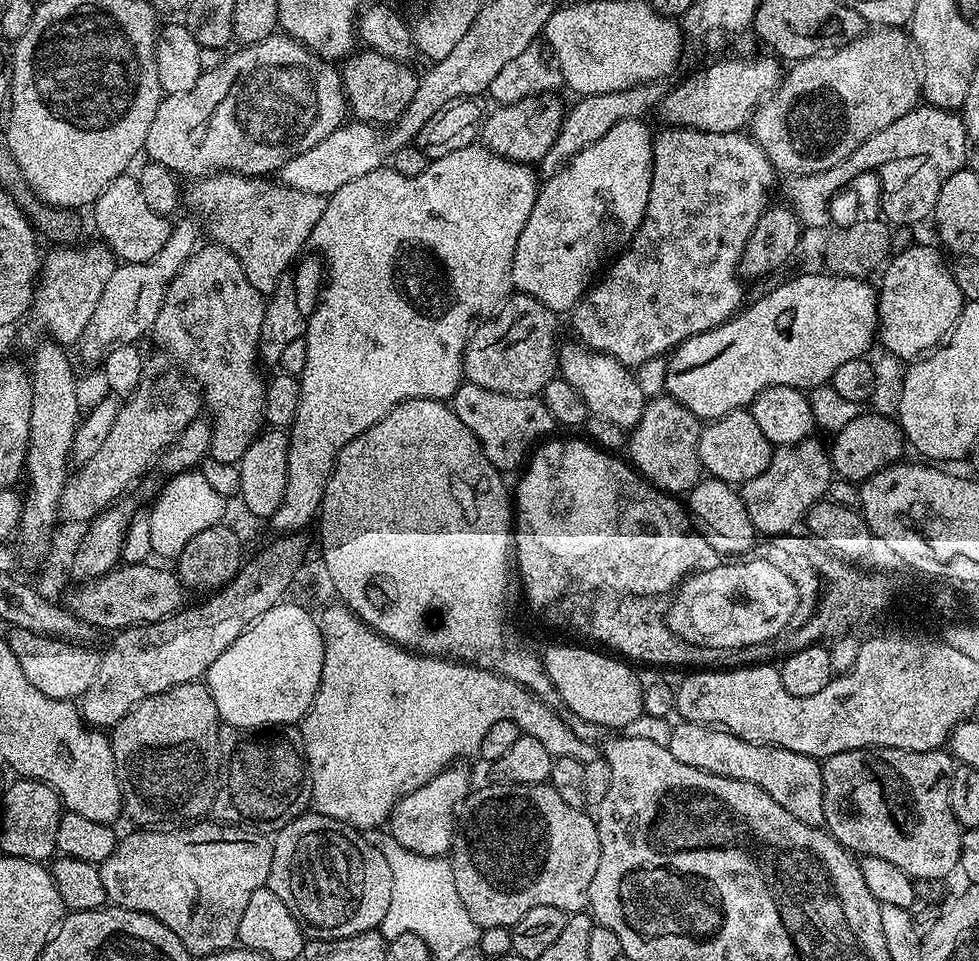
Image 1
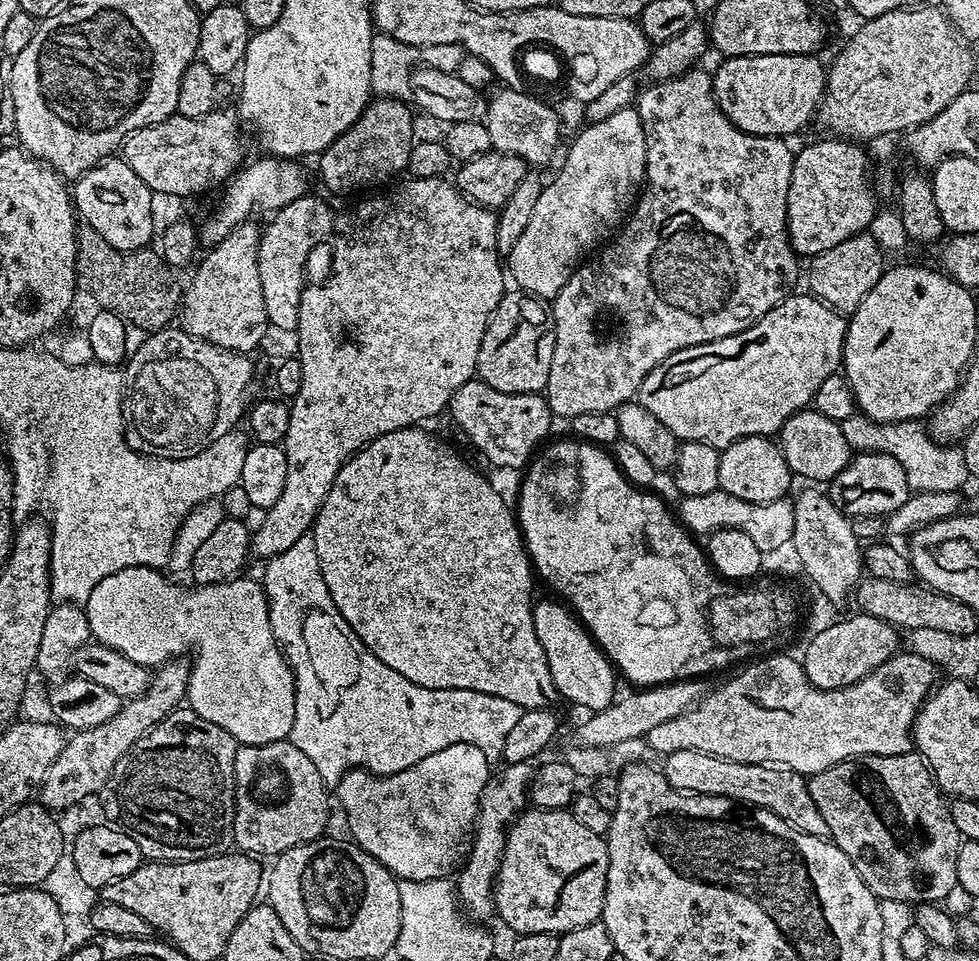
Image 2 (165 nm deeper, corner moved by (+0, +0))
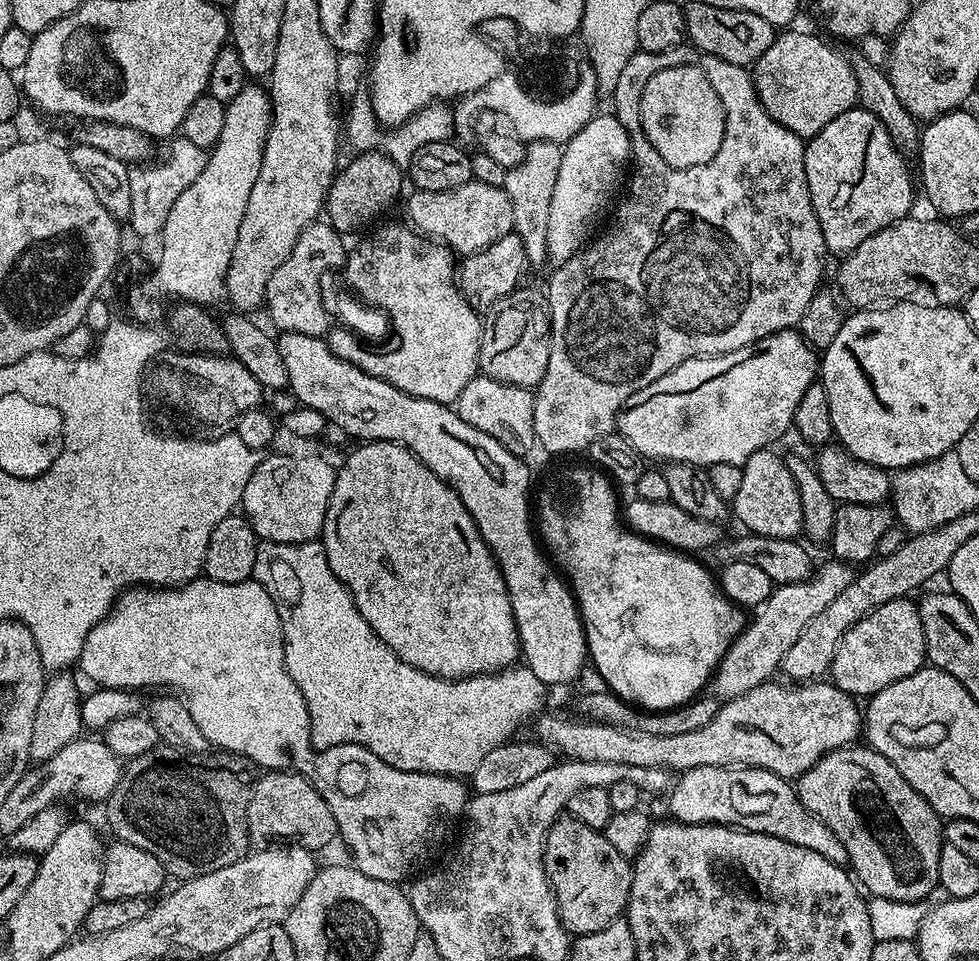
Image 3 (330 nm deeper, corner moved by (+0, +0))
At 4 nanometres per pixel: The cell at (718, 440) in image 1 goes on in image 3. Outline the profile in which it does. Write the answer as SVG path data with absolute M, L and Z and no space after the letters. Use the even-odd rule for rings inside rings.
M765 450L750 454L742 466L742 483L738 494L730 502L730 512L745 524L749 533L766 538L795 540L804 531L802 503L794 477L787 470L785 457L775 456L775 451Z

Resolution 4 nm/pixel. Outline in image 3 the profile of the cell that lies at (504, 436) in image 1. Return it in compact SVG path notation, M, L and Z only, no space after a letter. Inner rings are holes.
M478 374L470 382L466 382L466 390L462 390L462 394L456 400L454 411L466 422L470 422L474 430L490 434L490 438L502 442L506 450L524 458L531 448L537 447L532 397L533 393L529 389L503 384L489 376Z

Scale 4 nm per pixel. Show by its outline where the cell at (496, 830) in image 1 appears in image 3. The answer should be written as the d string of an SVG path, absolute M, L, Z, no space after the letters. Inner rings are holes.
M560 815L550 826L544 843L544 873L556 896L560 921L569 933L585 936L625 915L632 864L629 857L618 854L606 842L601 829L586 826L586 822L578 822L573 816Z

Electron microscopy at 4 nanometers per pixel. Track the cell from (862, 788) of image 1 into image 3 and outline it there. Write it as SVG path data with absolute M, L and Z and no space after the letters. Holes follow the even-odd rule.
M867 746L839 748L818 758L814 766L799 776L794 787L802 806L838 834L838 842L846 846L848 864L855 879L865 889L868 887L872 896L914 902L928 900L931 892L937 891L940 883L938 858L945 846L944 824L930 802L926 802L926 798L922 798L922 794L918 794L902 774L898 774L898 766L894 766L894 762L882 758L882 754Z

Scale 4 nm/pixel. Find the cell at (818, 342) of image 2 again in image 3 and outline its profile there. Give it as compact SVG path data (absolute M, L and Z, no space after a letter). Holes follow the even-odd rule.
M799 331L770 334L750 346L742 346L742 350L721 356L699 356L682 362L682 366L674 366L670 374L662 374L662 378L650 382L650 386L638 390L638 394L626 398L616 416L615 431L626 438L645 461L695 464L701 470L718 462L743 466L750 454L771 449L779 436L790 432L794 410L798 410L806 386L810 386L817 376L817 353Z

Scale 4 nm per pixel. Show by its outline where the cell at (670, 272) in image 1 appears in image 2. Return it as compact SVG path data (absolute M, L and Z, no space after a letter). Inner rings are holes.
M689 70L672 80L649 83L639 93L638 111L642 118L642 130L646 134L644 187L615 239L595 258L581 264L550 304L552 321L556 327L556 345L554 359L550 361L546 399L553 417L571 418L591 412L612 412L620 405L629 403L639 393L646 374L650 374L654 366L670 358L670 354L686 350L690 346L702 346L718 338L730 338L730 334L738 334L754 326L754 322L758 322L767 312L774 310L774 306L778 306L788 297L795 289L792 287L799 276L801 279L801 257L788 241L788 195L792 185L793 149L788 149L789 141L779 136L755 136L740 130L720 109L720 103L712 93L712 76L700 71Z

